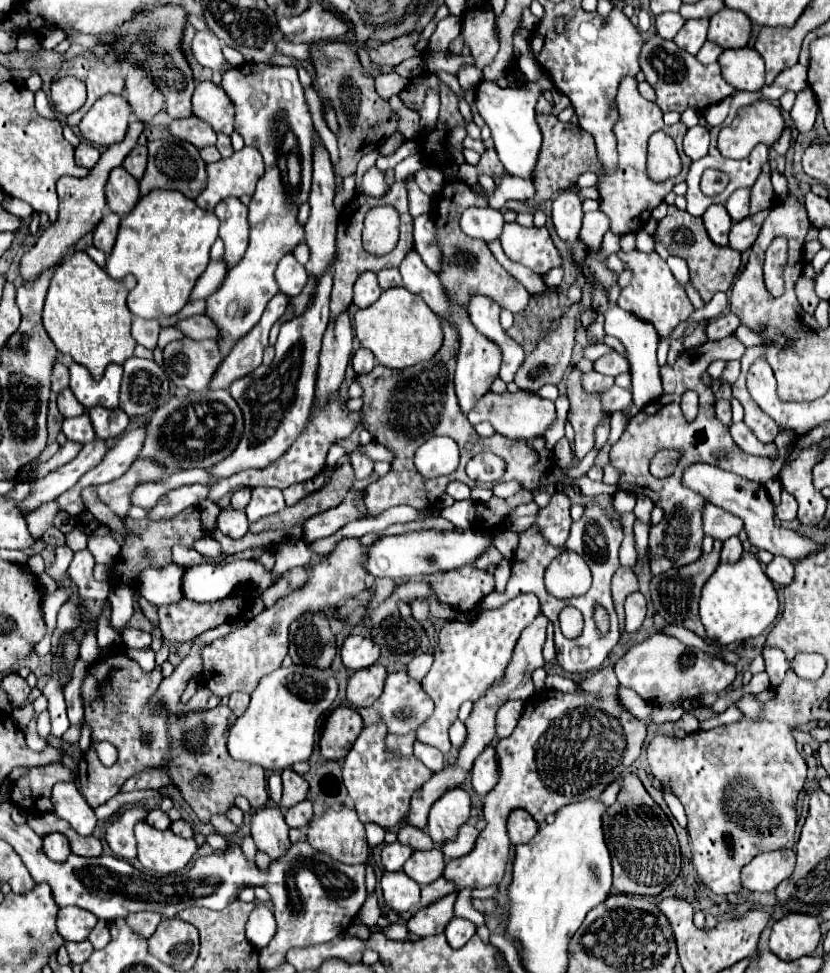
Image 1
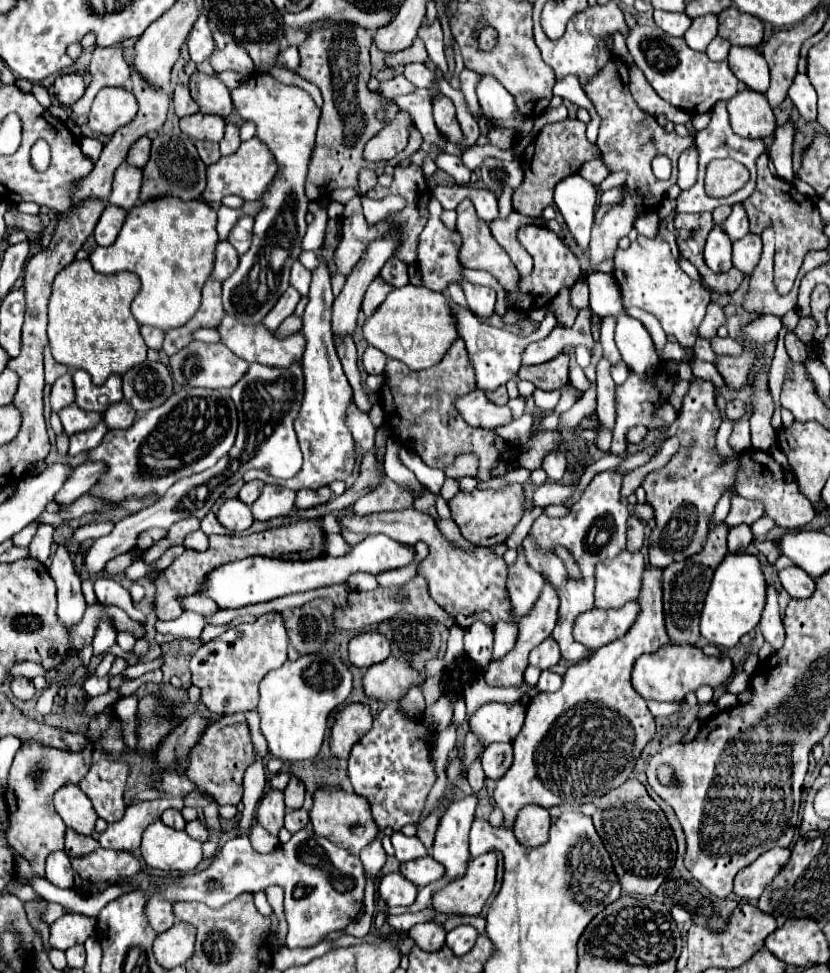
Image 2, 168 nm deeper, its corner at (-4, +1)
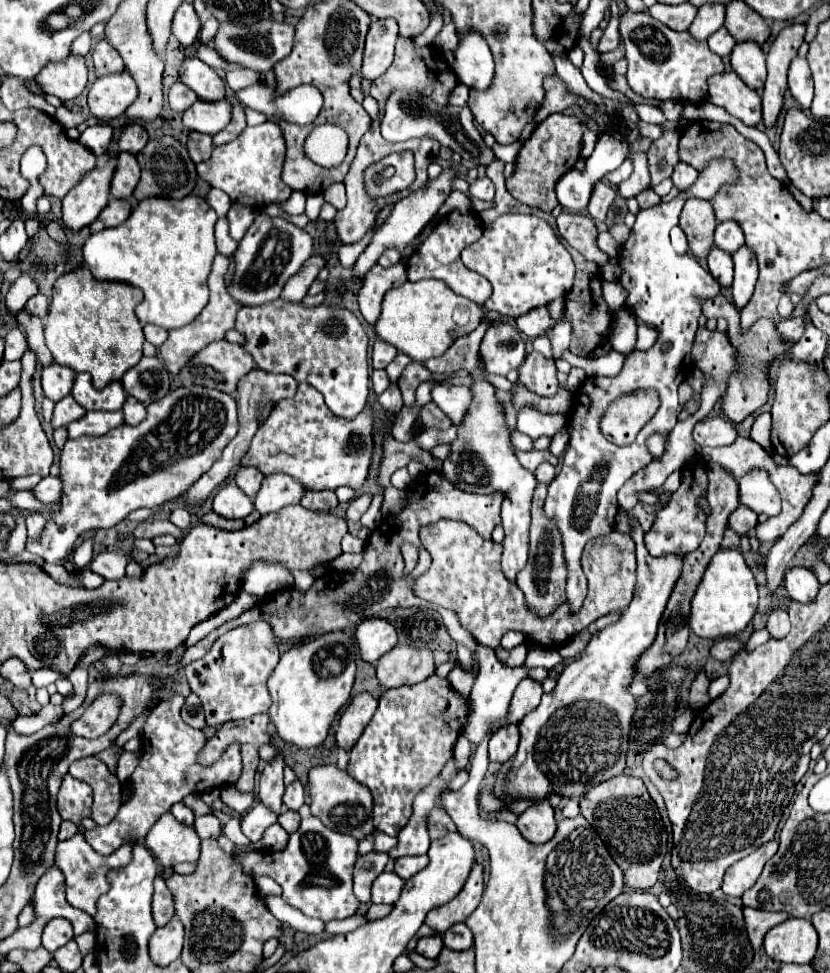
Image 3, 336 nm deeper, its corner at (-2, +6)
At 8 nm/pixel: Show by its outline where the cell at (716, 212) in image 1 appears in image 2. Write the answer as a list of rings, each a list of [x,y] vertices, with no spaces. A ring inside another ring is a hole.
[[[719,224],[713,226],[705,244],[705,262],[715,272],[727,272],[731,264],[731,240]]]

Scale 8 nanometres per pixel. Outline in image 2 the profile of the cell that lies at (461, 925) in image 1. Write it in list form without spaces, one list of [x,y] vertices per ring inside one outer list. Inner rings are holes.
[[[461,924],[461,926],[453,928],[451,932],[447,932],[447,946],[457,956],[467,954],[473,948],[475,940],[477,940],[477,930],[473,926],[469,926],[469,924]]]

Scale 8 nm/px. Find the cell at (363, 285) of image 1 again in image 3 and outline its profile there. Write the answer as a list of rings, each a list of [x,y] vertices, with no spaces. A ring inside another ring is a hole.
[[[399,261],[391,267],[373,265],[369,269],[369,273],[363,277],[361,289],[357,293],[361,315],[369,325],[375,325],[379,315],[381,315],[383,295],[389,289],[403,285],[405,281],[407,281],[407,273],[405,273],[405,263],[403,261]]]

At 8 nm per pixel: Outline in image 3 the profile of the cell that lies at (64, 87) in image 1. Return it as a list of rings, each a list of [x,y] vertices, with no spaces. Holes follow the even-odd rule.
[[[69,53],[63,61],[47,63],[35,77],[35,83],[45,95],[55,95],[63,101],[79,97],[87,85],[87,65],[81,55]]]

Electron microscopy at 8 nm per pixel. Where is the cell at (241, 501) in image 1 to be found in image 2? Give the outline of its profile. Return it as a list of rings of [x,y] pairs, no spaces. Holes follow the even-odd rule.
[[[251,480],[251,482],[245,482],[243,484],[243,488],[239,490],[239,500],[241,502],[245,502],[245,504],[253,504],[257,498],[259,498],[259,494],[261,494],[261,490],[263,490],[263,482],[259,482],[259,480]]]

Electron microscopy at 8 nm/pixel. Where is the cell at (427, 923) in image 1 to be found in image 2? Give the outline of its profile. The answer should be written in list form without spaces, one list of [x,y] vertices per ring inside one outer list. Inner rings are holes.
[[[425,922],[417,924],[409,930],[409,936],[415,940],[415,944],[423,950],[437,950],[445,944],[445,928],[437,922]]]

